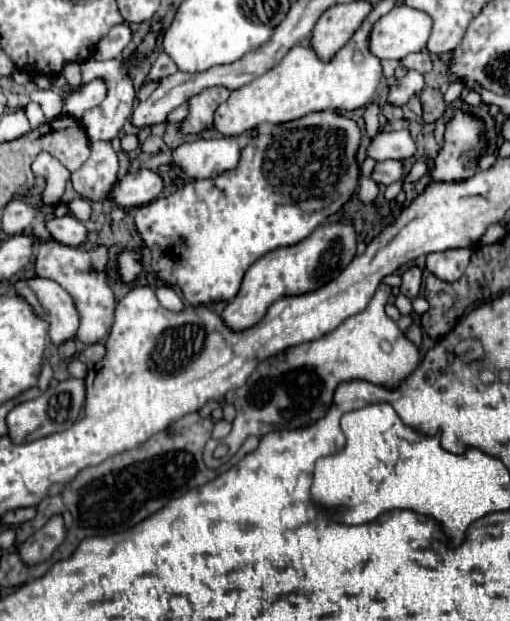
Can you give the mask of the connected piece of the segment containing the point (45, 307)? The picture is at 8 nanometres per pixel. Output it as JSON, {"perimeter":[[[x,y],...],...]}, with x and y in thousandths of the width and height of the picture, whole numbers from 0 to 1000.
{"perimeter":[[[63,446],[31,456],[31,472],[47,478],[78,510],[98,520],[98,546],[106,556],[122,556],[149,543],[157,510],[141,478],[98,449]]]}

